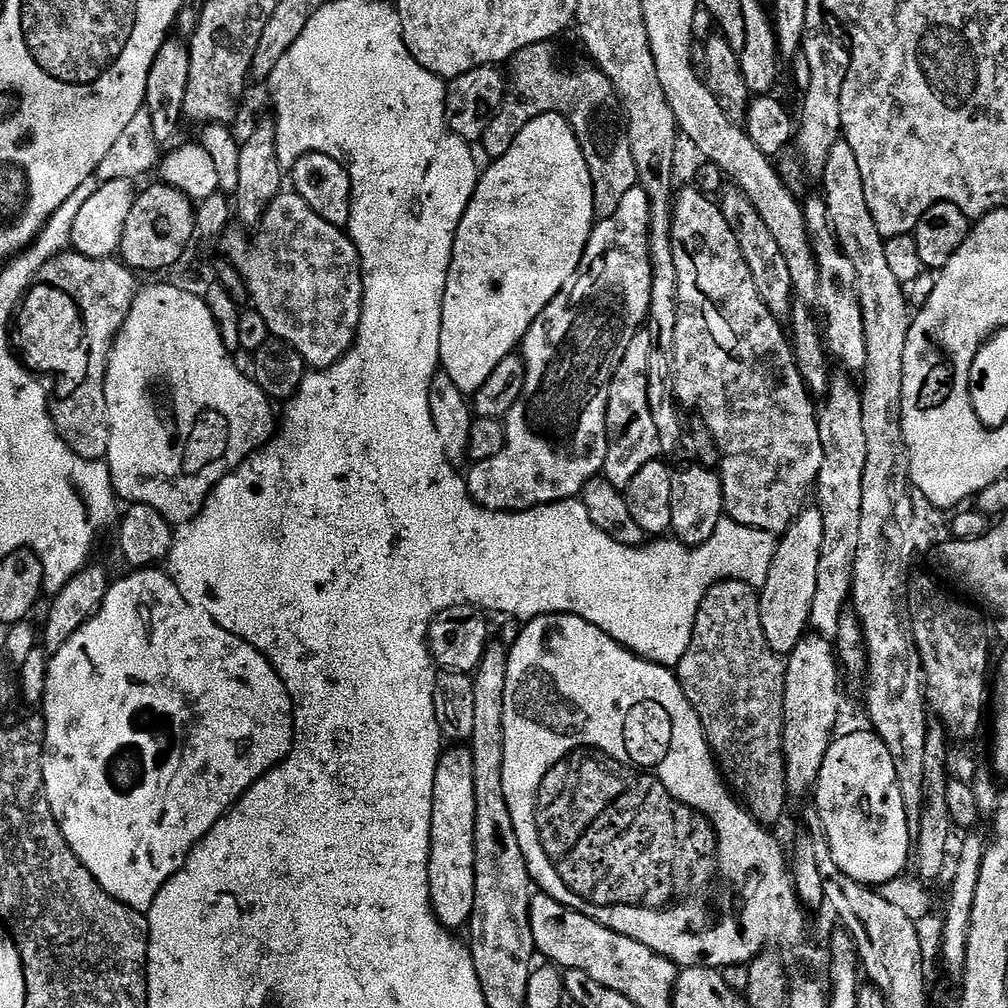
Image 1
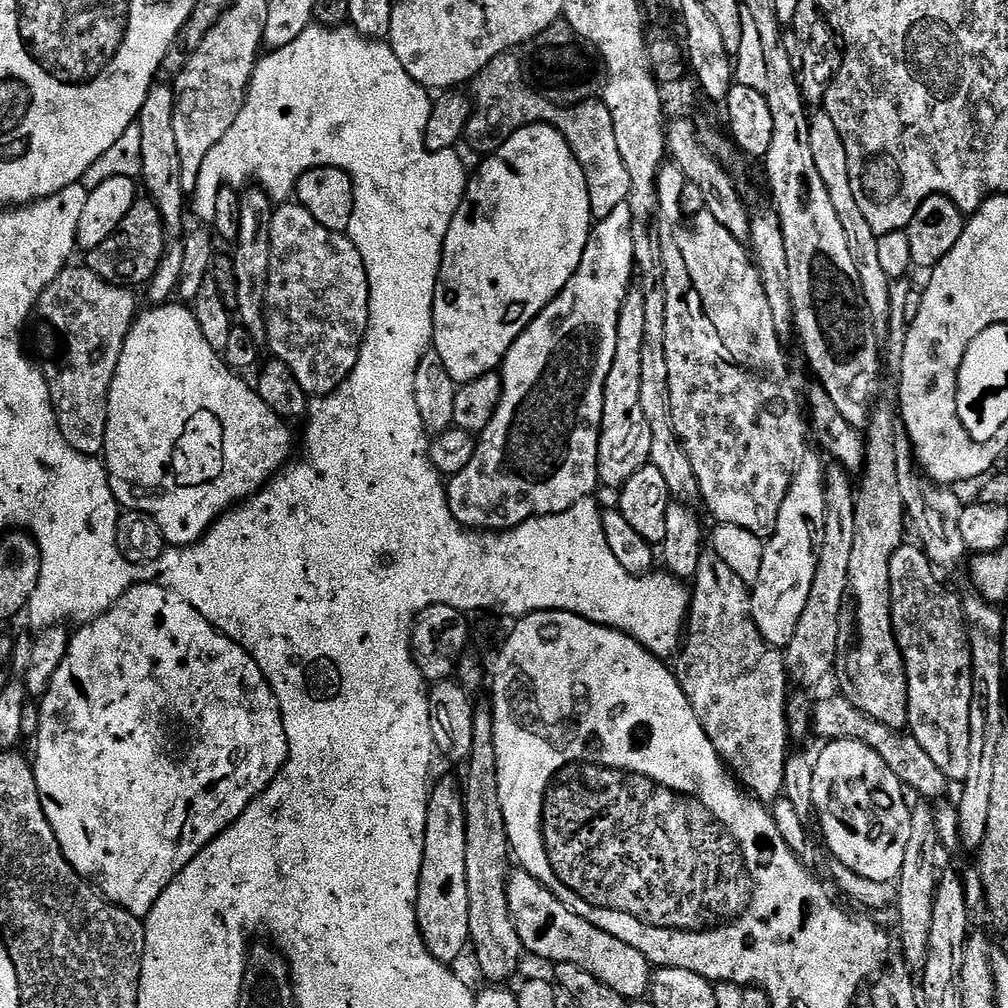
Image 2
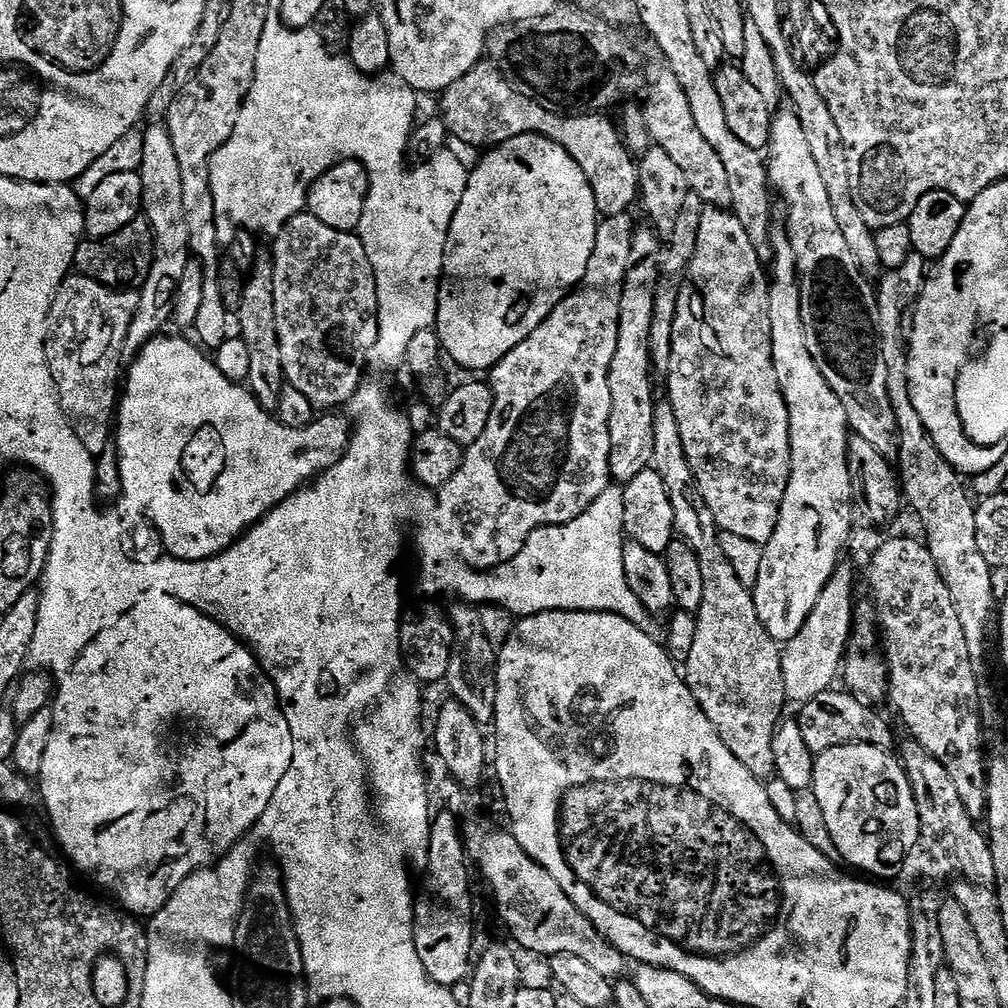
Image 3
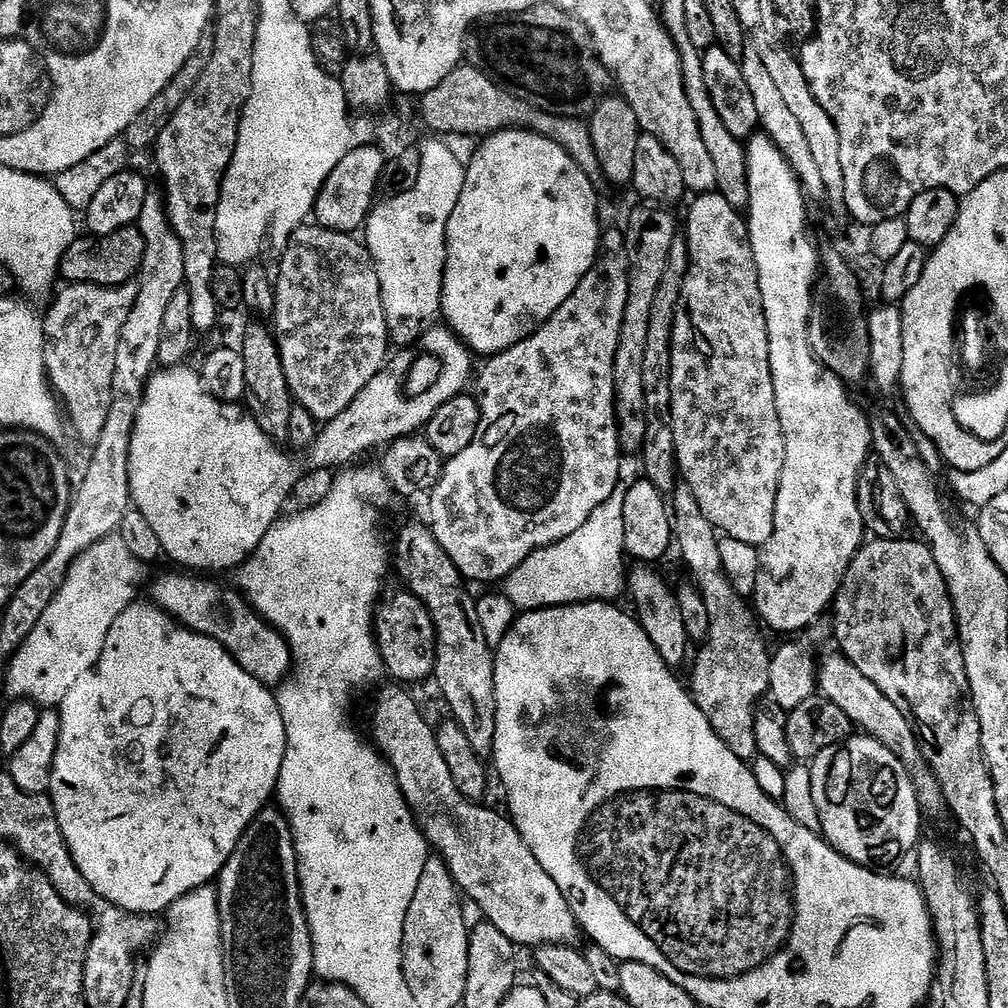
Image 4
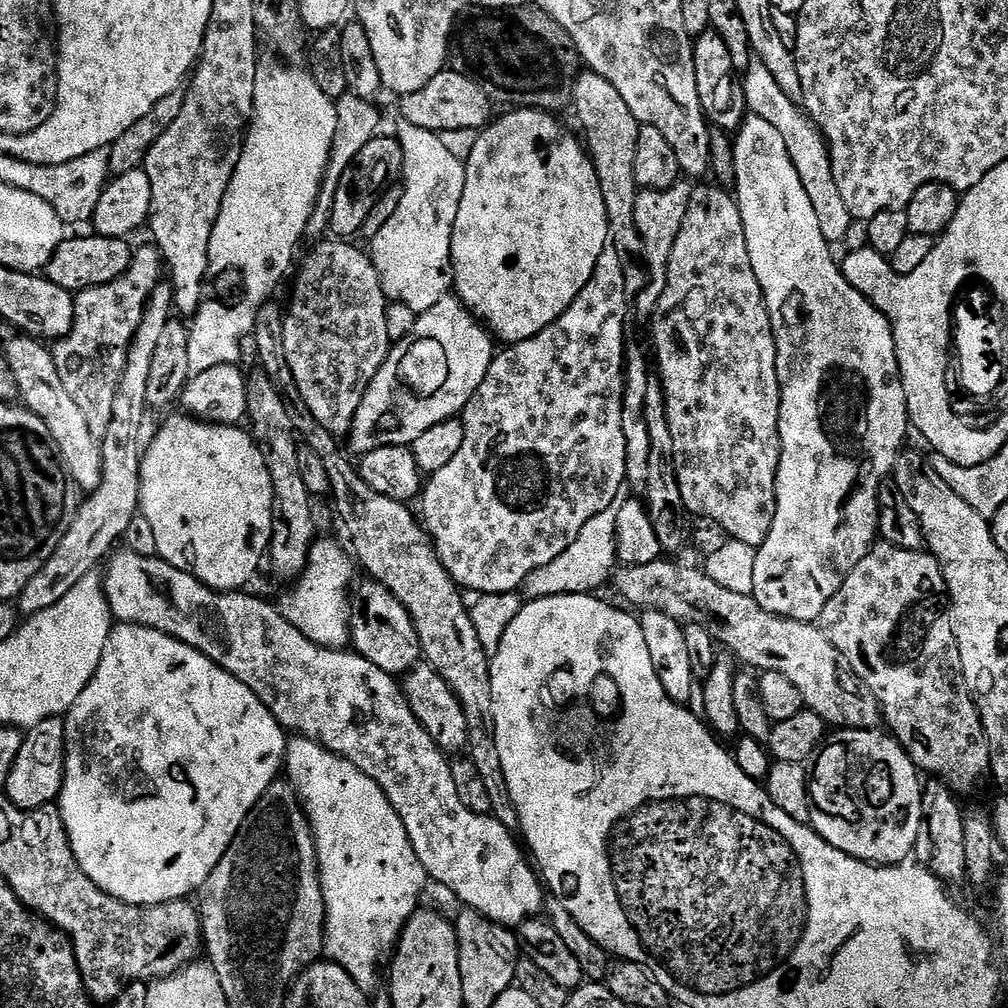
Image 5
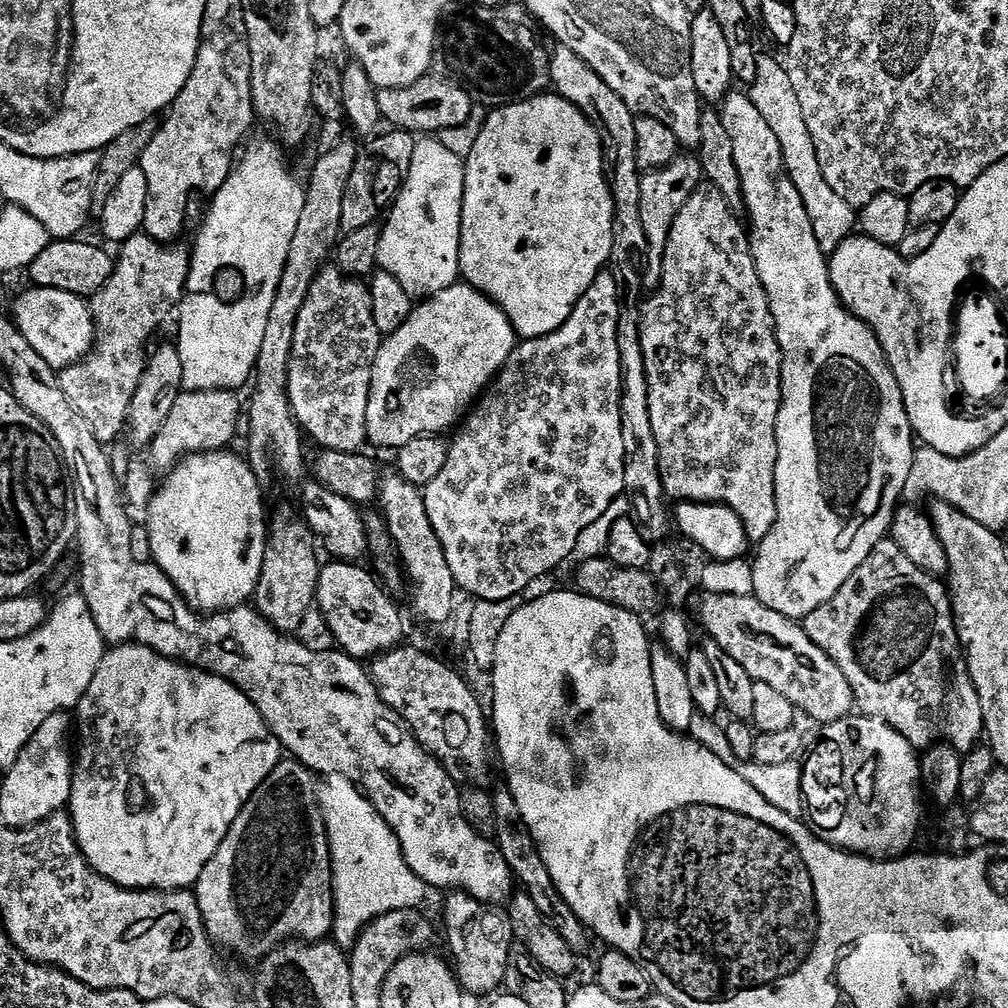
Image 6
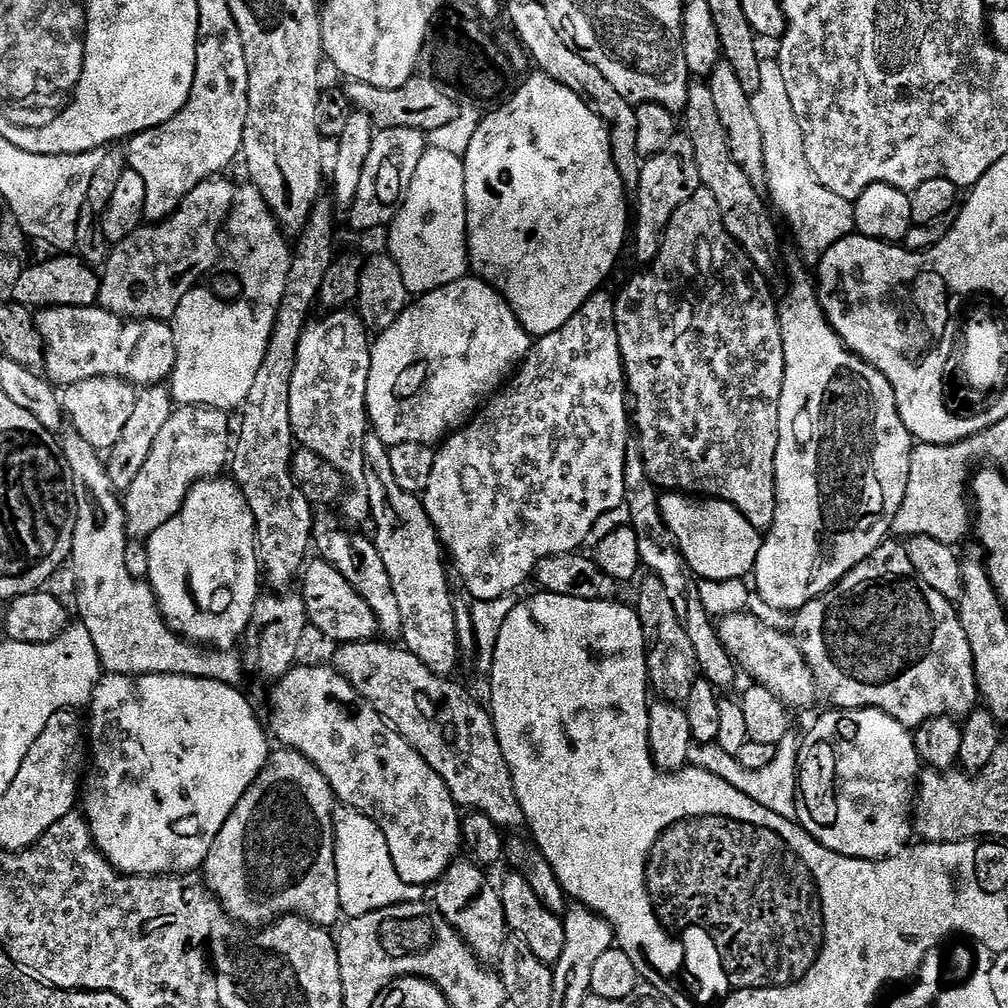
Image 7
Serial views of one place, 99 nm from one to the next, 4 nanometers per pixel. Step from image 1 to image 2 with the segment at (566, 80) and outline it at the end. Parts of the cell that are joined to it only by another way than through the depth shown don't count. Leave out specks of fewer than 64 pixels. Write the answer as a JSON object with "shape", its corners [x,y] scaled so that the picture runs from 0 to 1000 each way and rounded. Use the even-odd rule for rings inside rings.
{"shape":[[[508,52],[491,56],[472,76],[470,86],[472,93],[470,92],[470,106],[462,128],[462,139],[477,153],[492,151],[517,125],[525,121],[549,123],[563,138],[564,145],[583,175],[588,219],[605,216],[605,212],[609,212],[609,208],[613,208],[613,204],[620,202],[626,195],[625,169],[621,167],[621,161],[617,159],[617,152],[613,149],[609,117],[598,101],[553,105],[543,97],[532,99],[520,76],[520,67]]]}

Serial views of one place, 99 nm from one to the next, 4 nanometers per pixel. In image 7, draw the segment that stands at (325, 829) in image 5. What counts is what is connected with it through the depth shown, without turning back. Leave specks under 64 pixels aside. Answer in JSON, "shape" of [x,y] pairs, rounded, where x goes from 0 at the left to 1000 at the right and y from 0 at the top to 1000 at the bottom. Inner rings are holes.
{"shape":[[[337,800],[330,808],[329,814],[333,824],[333,862],[338,906],[348,911],[392,897],[406,896],[410,892],[410,878],[396,870],[391,851],[385,847],[383,827],[379,827],[379,823],[369,812],[356,802]]]}

